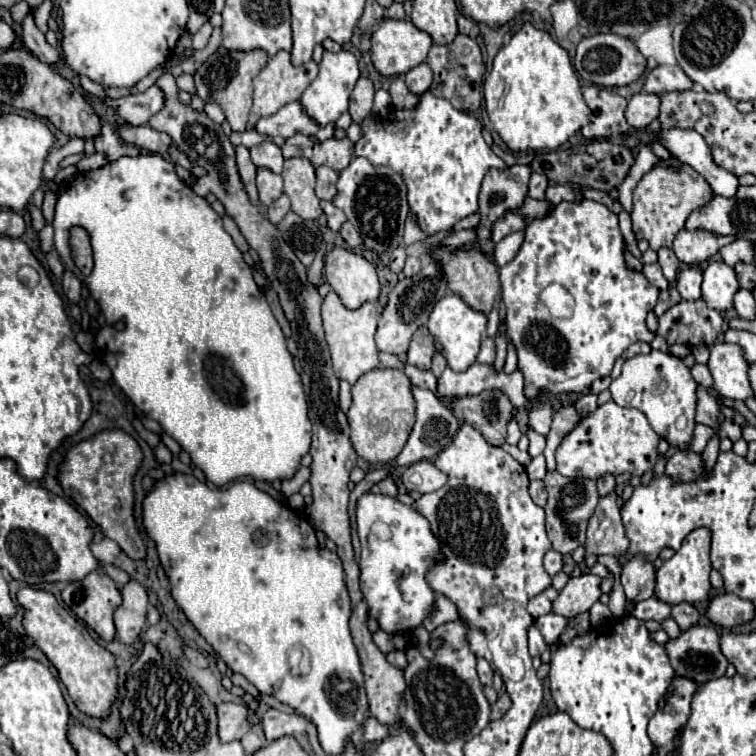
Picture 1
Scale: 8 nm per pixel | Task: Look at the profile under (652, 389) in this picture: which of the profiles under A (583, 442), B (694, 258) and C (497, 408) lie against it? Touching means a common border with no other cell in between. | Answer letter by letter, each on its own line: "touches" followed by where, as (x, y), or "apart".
A: touches (641, 412)
B: apart
C: apart

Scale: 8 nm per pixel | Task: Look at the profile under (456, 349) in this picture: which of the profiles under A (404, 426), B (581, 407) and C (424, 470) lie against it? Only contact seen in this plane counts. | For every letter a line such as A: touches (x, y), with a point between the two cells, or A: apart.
A: apart
B: apart
C: apart

